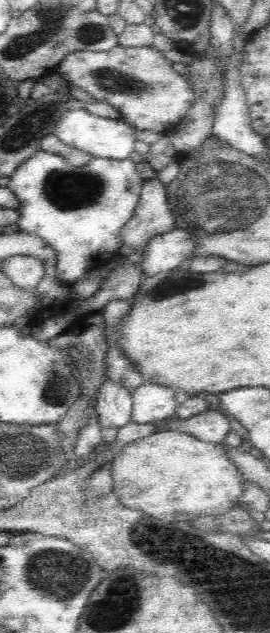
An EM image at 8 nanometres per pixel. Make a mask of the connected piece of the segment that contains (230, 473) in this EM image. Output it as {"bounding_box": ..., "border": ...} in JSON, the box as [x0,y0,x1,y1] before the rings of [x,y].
{"bounding_box":[110,430,246,522],"border":[[[179,430],[155,431],[145,438],[138,438],[135,442],[126,444],[122,450],[113,454],[110,462],[113,477],[113,491],[121,500],[121,504],[129,508],[137,508],[147,516],[167,522],[179,520],[193,520],[205,515],[221,514],[223,510],[240,504],[240,498],[246,484],[243,475],[233,461],[226,444],[205,442]]]}

